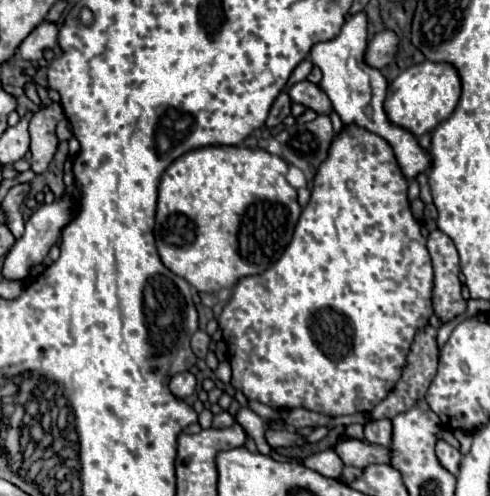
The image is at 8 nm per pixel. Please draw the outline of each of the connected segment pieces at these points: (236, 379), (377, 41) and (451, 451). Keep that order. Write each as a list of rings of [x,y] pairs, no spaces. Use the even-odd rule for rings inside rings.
[[[357,126],[343,128],[341,136],[335,136],[333,146],[329,148],[329,158],[319,166],[313,188],[311,188],[311,200],[303,210],[303,216],[297,222],[297,228],[293,232],[293,240],[283,252],[283,256],[265,272],[257,276],[245,276],[241,282],[235,284],[231,300],[225,304],[219,326],[223,330],[223,338],[227,342],[229,350],[229,362],[233,368],[231,384],[233,388],[241,390],[247,398],[259,400],[271,408],[277,410],[293,410],[293,408],[307,408],[313,412],[323,412],[329,416],[345,416],[355,412],[371,412],[397,384],[403,368],[405,368],[405,356],[409,352],[409,346],[413,342],[413,336],[419,326],[427,324],[427,318],[433,314],[433,308],[429,306],[429,294],[433,290],[433,268],[429,262],[429,252],[425,246],[425,238],[421,236],[421,226],[413,218],[409,210],[407,200],[407,180],[403,178],[401,170],[397,170],[397,162],[393,158],[391,146]]]
[[[383,30],[369,42],[365,60],[373,68],[383,68],[393,60],[397,50],[399,50],[399,36],[393,30]]]
[[[437,440],[435,450],[437,450],[437,458],[439,458],[439,462],[441,462],[451,474],[457,474],[457,470],[459,470],[459,462],[461,462],[461,454],[459,454],[459,450],[453,448],[453,446],[449,446],[445,440]]]

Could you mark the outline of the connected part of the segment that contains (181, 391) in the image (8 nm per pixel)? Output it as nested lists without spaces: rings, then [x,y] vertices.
[[[181,372],[181,374],[175,374],[171,380],[169,380],[169,390],[173,396],[177,398],[185,398],[185,396],[191,396],[195,392],[195,376],[191,372]]]

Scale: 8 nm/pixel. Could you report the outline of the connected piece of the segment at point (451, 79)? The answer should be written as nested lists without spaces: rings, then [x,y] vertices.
[[[423,60],[421,64],[409,66],[401,72],[389,86],[385,98],[385,112],[389,120],[415,136],[431,132],[439,122],[451,116],[461,96],[461,78],[457,68],[447,62],[431,62]]]

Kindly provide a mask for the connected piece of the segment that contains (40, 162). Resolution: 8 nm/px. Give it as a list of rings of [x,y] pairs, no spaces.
[[[51,104],[49,108],[43,108],[35,112],[29,120],[29,134],[31,134],[31,170],[35,174],[43,174],[47,170],[47,164],[53,160],[53,154],[57,150],[57,136],[55,126],[63,118],[63,110],[59,104]]]

